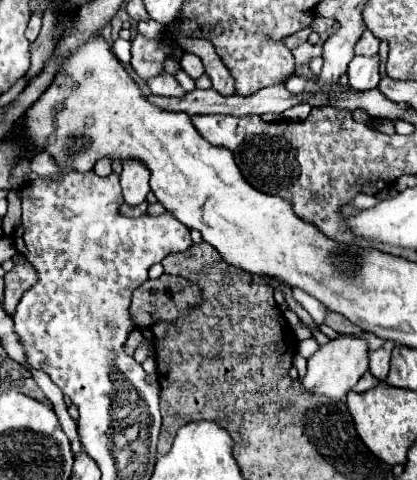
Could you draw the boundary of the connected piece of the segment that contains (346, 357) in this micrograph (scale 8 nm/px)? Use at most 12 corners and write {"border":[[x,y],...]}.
{"border":[[340,336],[320,346],[300,382],[340,400],[368,370],[366,342]]}

